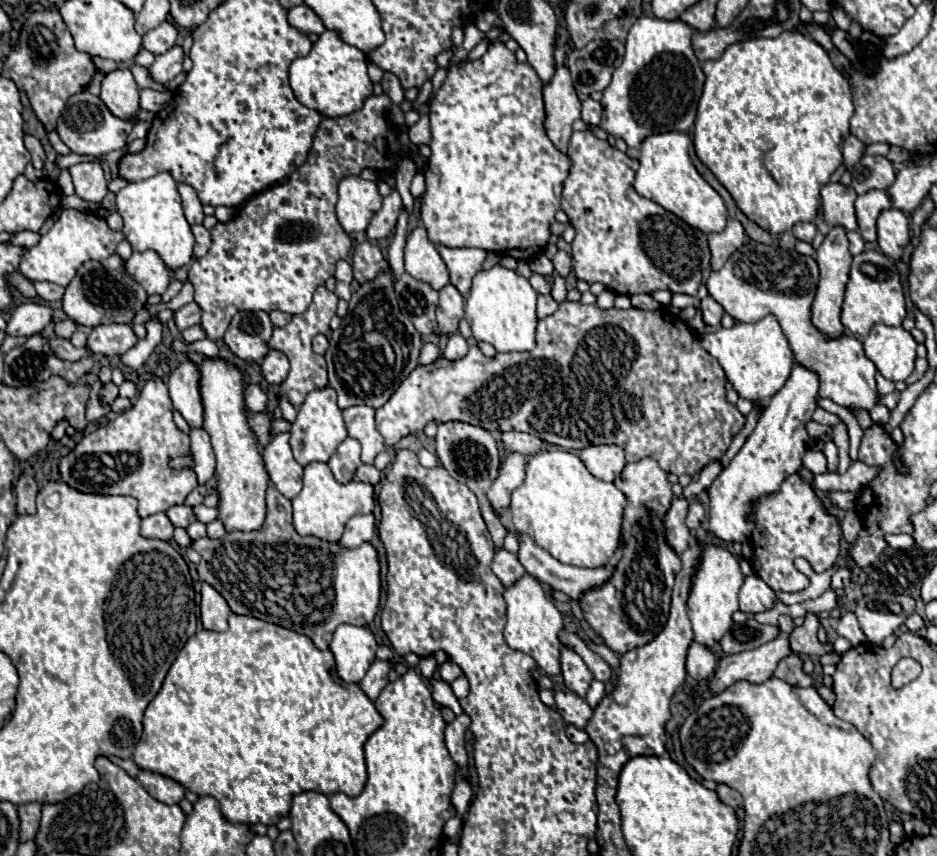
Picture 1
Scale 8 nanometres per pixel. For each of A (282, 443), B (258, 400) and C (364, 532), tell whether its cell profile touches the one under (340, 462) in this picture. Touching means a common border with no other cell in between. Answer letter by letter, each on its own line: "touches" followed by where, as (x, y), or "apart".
A: apart
B: apart
C: apart

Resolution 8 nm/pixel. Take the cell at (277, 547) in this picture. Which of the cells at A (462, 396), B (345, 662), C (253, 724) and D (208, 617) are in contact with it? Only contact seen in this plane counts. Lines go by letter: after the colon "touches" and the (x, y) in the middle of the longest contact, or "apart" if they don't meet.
A: apart
B: touches (339, 625)
C: touches (282, 627)
D: touches (220, 594)

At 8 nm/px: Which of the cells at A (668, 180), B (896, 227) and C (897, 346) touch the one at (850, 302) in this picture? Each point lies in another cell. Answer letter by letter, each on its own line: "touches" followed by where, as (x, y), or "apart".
A: apart
B: touches (887, 256)
C: touches (884, 325)

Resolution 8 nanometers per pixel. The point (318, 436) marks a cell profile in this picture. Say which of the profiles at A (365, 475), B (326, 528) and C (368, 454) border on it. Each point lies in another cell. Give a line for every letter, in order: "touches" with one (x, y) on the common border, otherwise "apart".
A: apart
B: touches (316, 461)
C: touches (345, 424)

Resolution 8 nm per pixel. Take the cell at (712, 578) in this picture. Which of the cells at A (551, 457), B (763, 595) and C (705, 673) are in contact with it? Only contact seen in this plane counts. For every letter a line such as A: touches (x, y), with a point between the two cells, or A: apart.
A: apart
B: touches (738, 592)
C: touches (702, 645)

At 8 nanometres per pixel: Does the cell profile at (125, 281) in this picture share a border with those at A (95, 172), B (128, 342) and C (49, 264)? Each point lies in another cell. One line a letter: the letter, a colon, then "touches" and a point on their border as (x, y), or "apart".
A: apart
B: touches (111, 323)
C: touches (87, 261)

